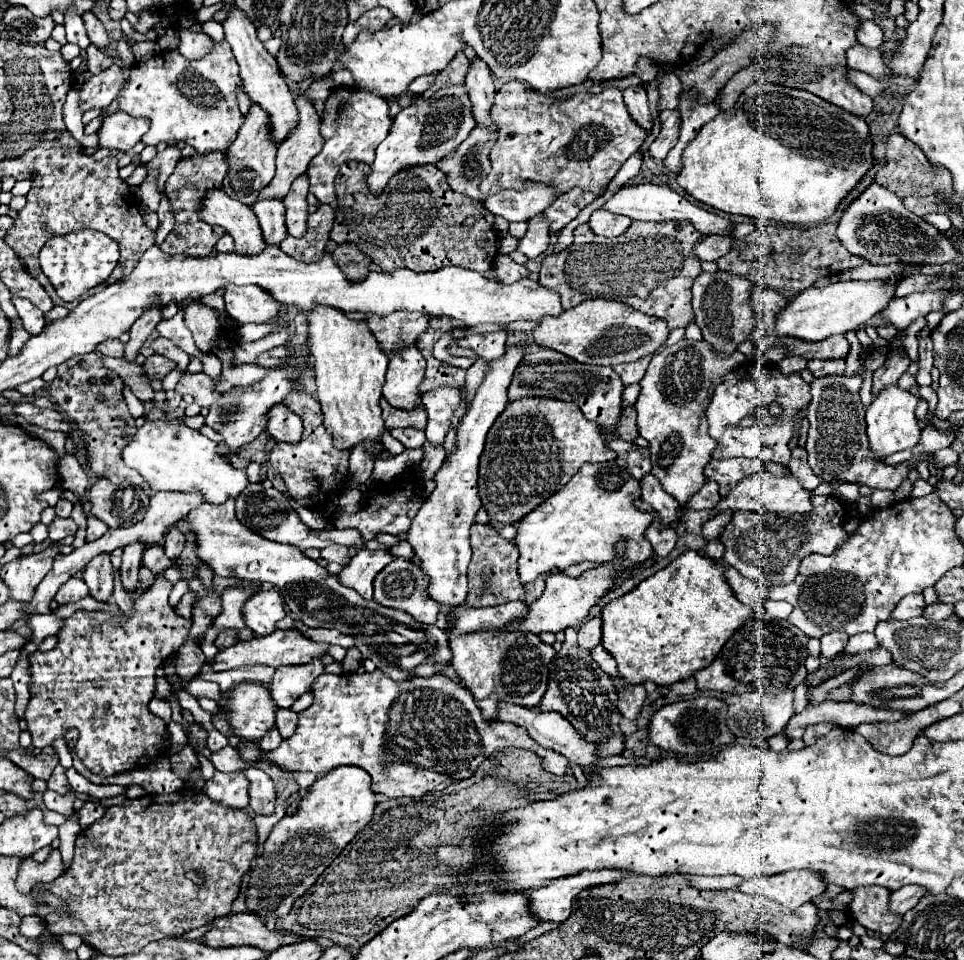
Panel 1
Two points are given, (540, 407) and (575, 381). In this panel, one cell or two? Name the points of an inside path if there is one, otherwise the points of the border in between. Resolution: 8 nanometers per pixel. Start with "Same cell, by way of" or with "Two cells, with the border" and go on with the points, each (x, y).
Two cells, with the border (510, 401), (528, 397), (573, 401), (577, 403), (585, 418), (595, 422), (601, 429), (607, 448), (614, 452)

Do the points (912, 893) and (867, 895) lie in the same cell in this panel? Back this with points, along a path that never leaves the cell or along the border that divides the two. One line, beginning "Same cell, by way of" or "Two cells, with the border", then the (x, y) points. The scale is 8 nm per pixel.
Two cells, with the border (891, 892), (888, 903), (889, 912), (897, 913), (899, 916), (902, 917)

